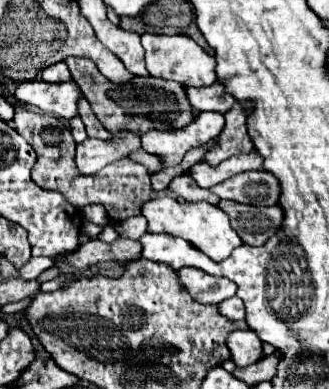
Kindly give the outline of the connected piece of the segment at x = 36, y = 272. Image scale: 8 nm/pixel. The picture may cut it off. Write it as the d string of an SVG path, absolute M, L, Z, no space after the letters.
M31 257L29 263L25 263L17 273L21 279L37 279L51 265L53 265L53 261L49 257Z

